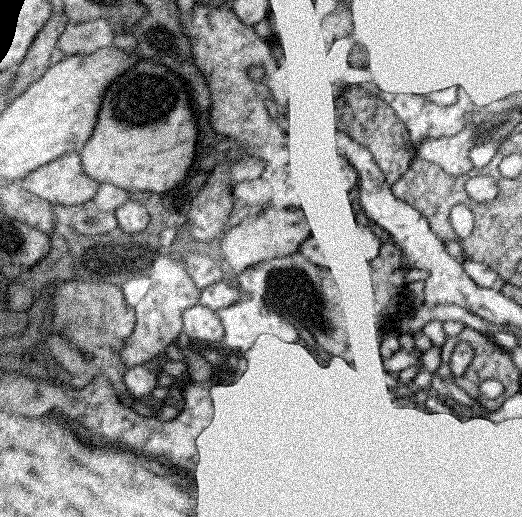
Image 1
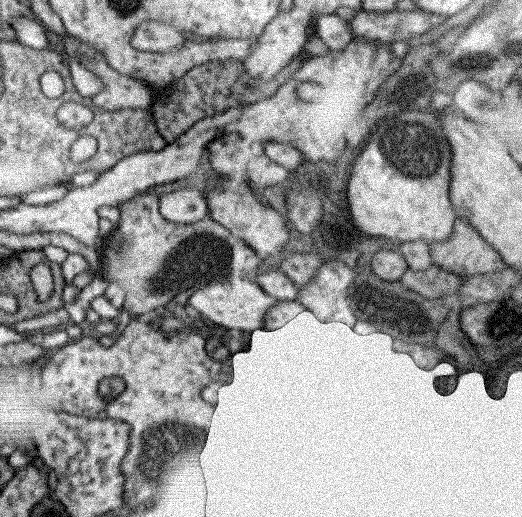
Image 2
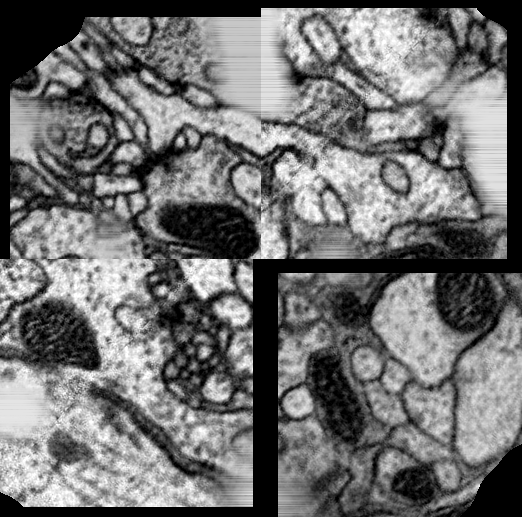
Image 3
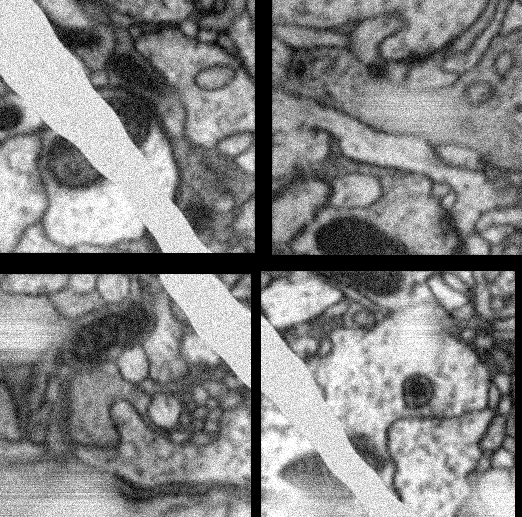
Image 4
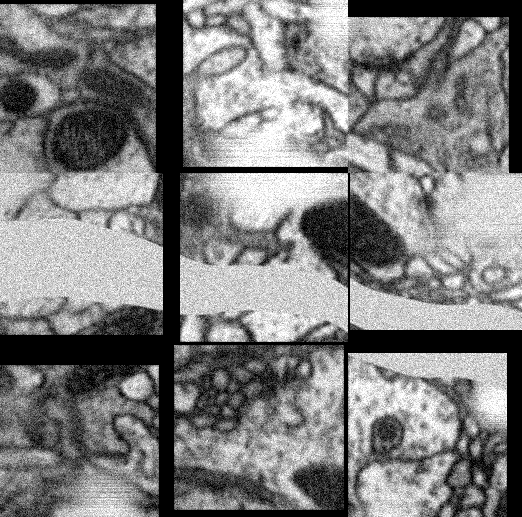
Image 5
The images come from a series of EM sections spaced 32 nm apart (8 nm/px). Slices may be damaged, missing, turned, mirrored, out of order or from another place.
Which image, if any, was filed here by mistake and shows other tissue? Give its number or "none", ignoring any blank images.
none

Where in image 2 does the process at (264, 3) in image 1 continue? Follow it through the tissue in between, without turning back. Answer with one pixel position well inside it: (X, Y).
(335, 33)

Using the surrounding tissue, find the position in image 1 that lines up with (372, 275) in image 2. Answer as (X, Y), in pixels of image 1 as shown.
(146, 230)

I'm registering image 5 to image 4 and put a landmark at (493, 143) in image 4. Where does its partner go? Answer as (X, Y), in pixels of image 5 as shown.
(452, 167)

